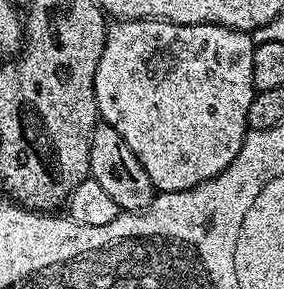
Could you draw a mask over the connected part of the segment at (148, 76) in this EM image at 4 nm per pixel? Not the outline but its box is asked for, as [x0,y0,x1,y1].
[95,19,257,193]

